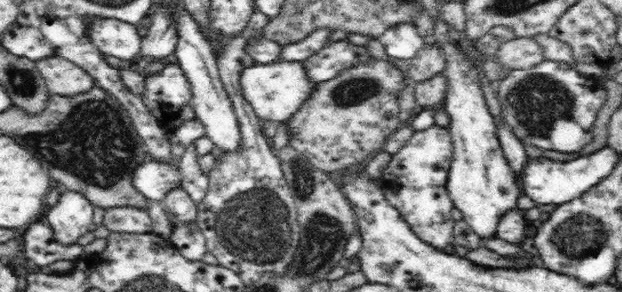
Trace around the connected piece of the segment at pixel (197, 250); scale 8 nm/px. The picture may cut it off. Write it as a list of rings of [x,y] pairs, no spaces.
[[[197,222],[179,223],[169,235],[169,241],[188,260],[201,260],[207,253],[206,240]]]

